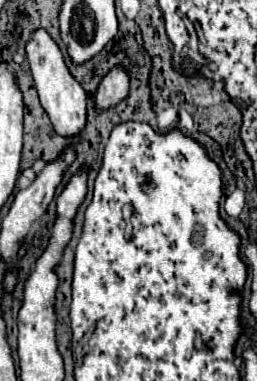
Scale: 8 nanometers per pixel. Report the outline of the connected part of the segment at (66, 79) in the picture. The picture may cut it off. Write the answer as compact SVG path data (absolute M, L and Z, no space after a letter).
M37 30L33 38L27 44L27 60L33 72L35 88L39 92L39 100L43 110L47 112L55 132L63 138L73 138L83 132L87 124L87 94L81 88L81 84L69 74L63 54L57 48L57 44L51 40L51 36L45 30Z

